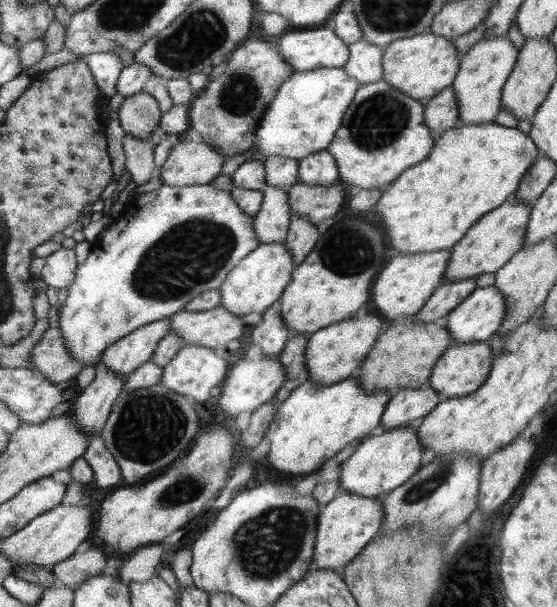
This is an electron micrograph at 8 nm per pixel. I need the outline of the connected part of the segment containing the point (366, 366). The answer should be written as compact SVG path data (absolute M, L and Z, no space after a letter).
M416 315L405 316L385 326L385 334L380 334L368 352L366 359L356 371L356 378L369 394L375 390L396 392L401 388L418 388L428 384L434 364L452 343L444 321L420 322Z

